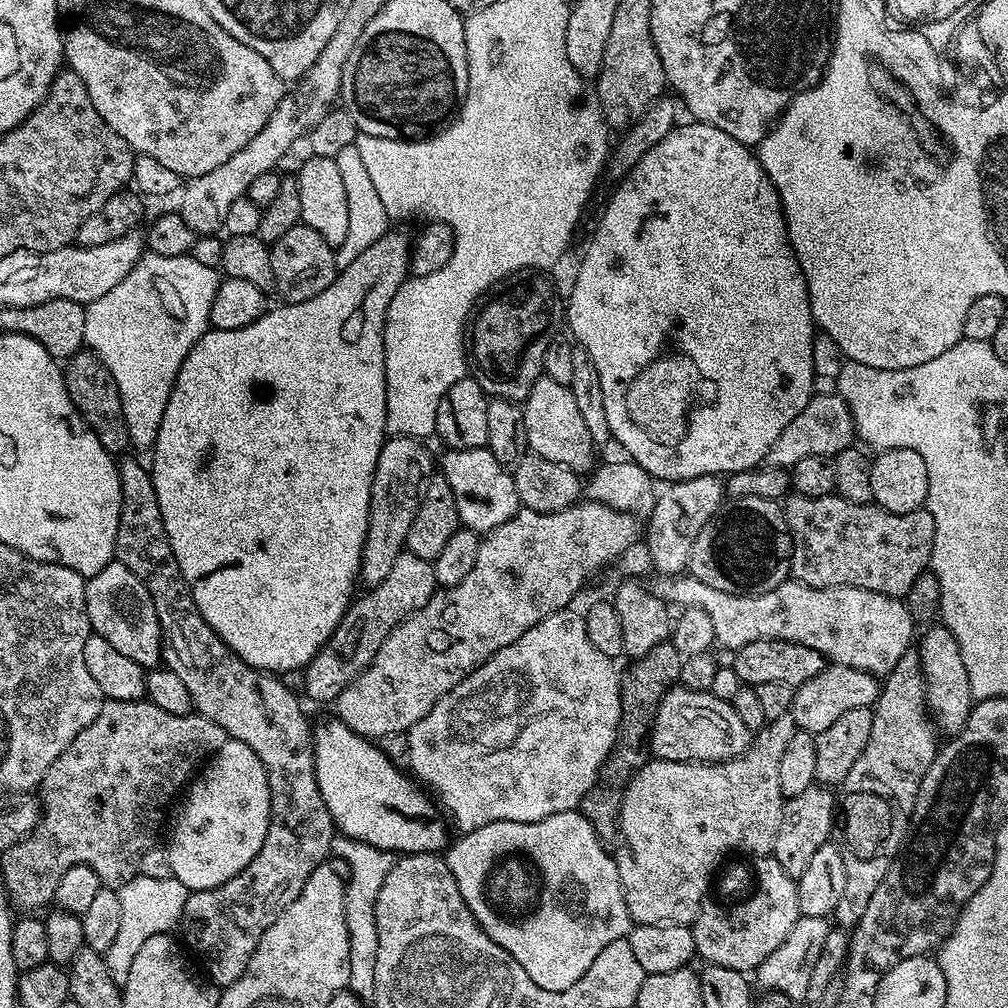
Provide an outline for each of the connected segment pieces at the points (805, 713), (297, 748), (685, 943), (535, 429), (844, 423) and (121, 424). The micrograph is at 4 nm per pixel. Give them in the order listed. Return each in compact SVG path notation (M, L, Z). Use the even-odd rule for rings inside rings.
M829 663L810 682L800 685L792 694L791 718L801 732L813 734L827 730L849 710L871 708L880 696L881 681L866 670Z
M120 460L120 517L118 518L118 534L116 535L115 563L126 566L130 574L139 578L146 590L150 590L150 598L154 602L154 612L158 614L160 623L160 639L162 641L163 663L182 682L186 682L186 690L190 690L193 709L199 715L210 718L210 722L218 722L222 730L231 739L246 742L254 754L262 762L266 770L266 778L270 786L270 822L268 833L262 842L262 850L250 858L250 862L234 878L222 882L222 886L214 886L210 890L189 891L184 907L183 943L193 957L204 963L207 979L223 990L229 988L242 974L246 974L246 966L266 930L278 922L278 914L302 894L302 886L306 886L306 878L318 870L320 864L329 859L332 851L334 825L330 818L330 810L326 810L326 802L322 802L322 794L318 790L316 771L314 770L314 754L312 753L313 729L308 728L308 720L304 717L304 708L300 705L301 697L291 692L283 684L279 675L260 672L250 667L202 618L194 598L190 594L188 584L182 578L182 570L178 570L178 562L174 558L174 550L170 550L170 538L166 534L166 526L162 522L162 510L158 506L158 494L154 494L152 473L136 460Z
M563 812L538 822L499 820L463 833L459 838L461 840L451 841L446 859L466 906L470 906L485 934L511 954L542 990L557 992L578 982L582 971L580 924L592 924L592 936L596 940L626 937L645 973L666 974L666 970L678 970L689 963L688 959L693 959L696 943L691 927L683 924L636 924L634 927L624 892L620 889L620 875L613 853L600 843L583 812Z
M541 374L534 382L528 397L523 400L522 407L526 422L526 438L531 455L550 458L550 462L562 462L562 466L581 474L587 473L597 463L598 445L590 438L590 430L586 430L586 421L583 420L582 414L578 410L578 402L574 402L574 394L569 385L559 384L554 382L554 378Z
M829 390L825 396L813 395L798 414L798 418L794 418L794 422L790 422L790 426L786 426L782 434L778 434L778 442L770 446L766 464L769 468L791 470L798 462L802 462L802 458L818 458L819 456L834 458L842 450L853 447L856 439L854 418L846 402L835 391Z
M81 350L69 356L63 365L66 390L82 418L90 426L90 430L102 442L102 446L108 452L119 454L123 448L129 447L128 431L126 430L126 418L122 414L122 398L118 394L118 386L101 362L100 357L91 350Z

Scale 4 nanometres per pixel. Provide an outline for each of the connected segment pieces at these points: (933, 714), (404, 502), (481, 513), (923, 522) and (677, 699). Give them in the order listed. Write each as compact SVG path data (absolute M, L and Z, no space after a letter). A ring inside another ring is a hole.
M943 626L931 628L929 627L929 632L918 640L920 665L924 675L924 700L928 703L928 714L935 727L941 733L955 734L964 729L968 715L972 713L974 697L970 690L970 677L966 675L966 662L962 662L962 650L951 630Z
M392 436L385 439L382 450L378 454L378 466L374 470L372 483L372 508L368 512L368 529L366 542L360 559L361 581L371 586L382 582L394 562L405 551L410 526L418 514L420 497L428 479L434 474L432 456L423 439L414 436Z
M487 446L474 450L454 448L443 454L445 456L442 475L446 482L450 482L450 490L454 490L454 502L458 506L463 527L487 534L510 522L510 518L514 518L514 514L520 511L522 505L518 490L514 486L512 472L502 462L498 462L498 458L494 458Z
M792 494L783 501L784 517L788 523L788 529L792 531L792 571L791 579L797 580L800 584L806 586L814 586L815 588L841 588L843 584L848 584L852 588L873 588L876 592L881 592L887 596L895 596L897 598L907 597L910 586L914 586L914 578L918 578L918 574L922 574L931 565L932 562L932 543L934 542L934 534L936 527L934 526L934 518L929 514L927 507L914 510L910 514L890 514L884 508L879 508L876 504L855 504L849 500L843 500L838 495L819 496L810 499L808 496Z
M673 686L660 699L650 733L650 752L657 760L703 762L717 764L720 760L733 760L748 749L753 733L738 718L738 710L727 700L710 692Z

